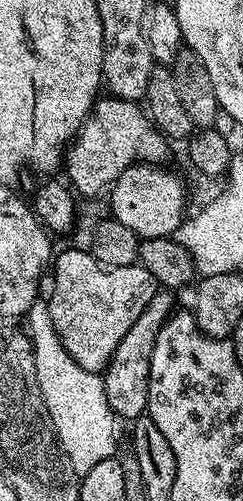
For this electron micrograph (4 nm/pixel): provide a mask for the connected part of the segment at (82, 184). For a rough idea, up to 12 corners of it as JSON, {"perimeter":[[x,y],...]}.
{"perimeter":[[100,97],[66,151],[77,196],[128,167],[169,140],[139,102]]}

